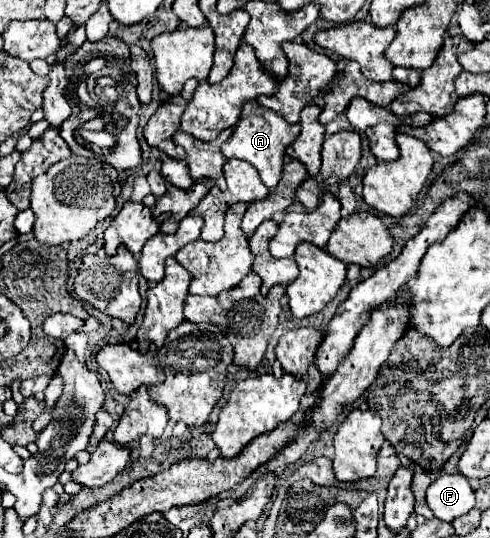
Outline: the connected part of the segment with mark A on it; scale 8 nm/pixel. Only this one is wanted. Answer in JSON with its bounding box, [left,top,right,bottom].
[221,101,299,191]

